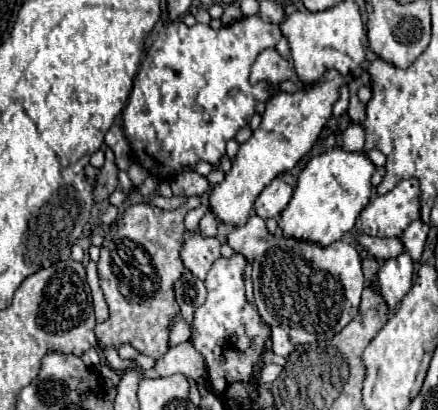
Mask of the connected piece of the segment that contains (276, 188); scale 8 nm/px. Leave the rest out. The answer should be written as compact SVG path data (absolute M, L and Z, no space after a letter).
M274 178L264 190L262 194L256 198L256 204L254 204L254 210L260 218L268 220L268 218L278 218L280 212L288 206L292 198L292 188L280 180L280 178Z

